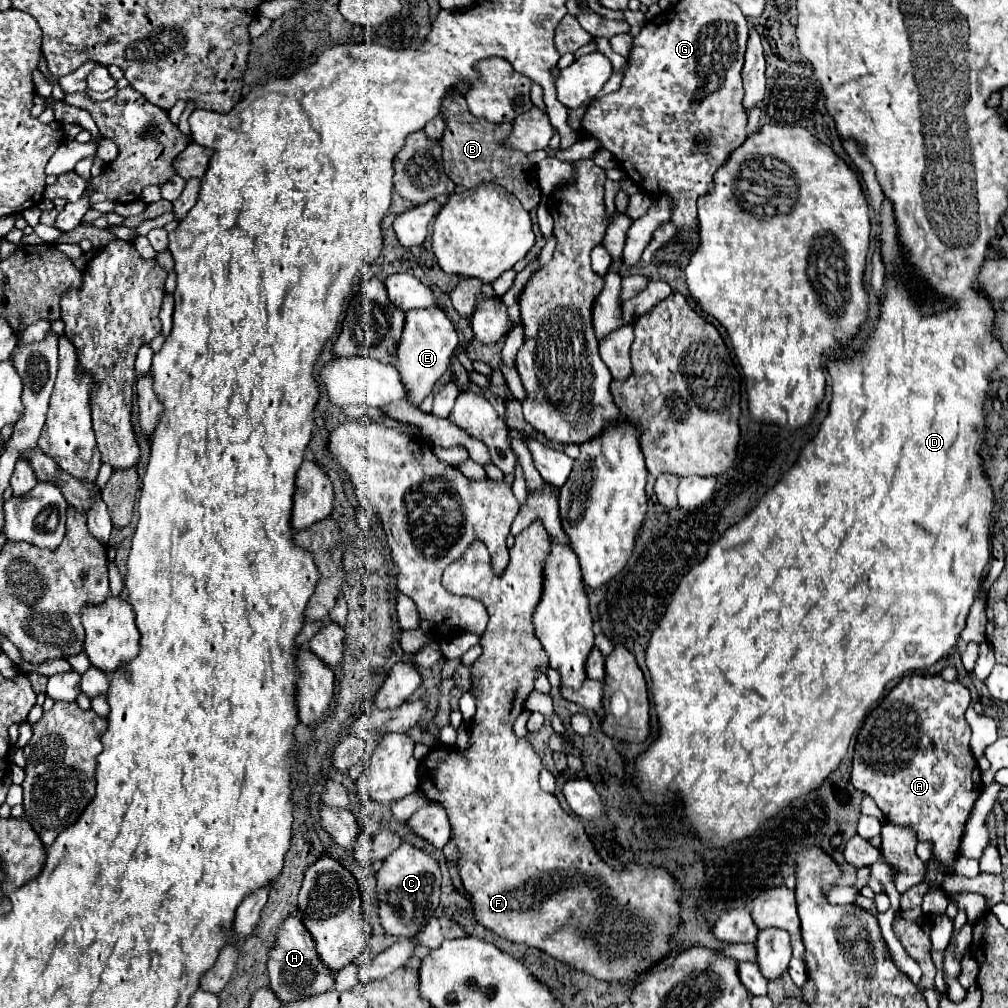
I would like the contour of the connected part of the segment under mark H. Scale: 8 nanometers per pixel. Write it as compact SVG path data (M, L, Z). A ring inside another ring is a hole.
M289 915L279 931L275 933L275 947L269 953L267 959L267 973L269 973L269 981L271 981L271 989L273 993L283 1001L283 1003L291 1003L303 997L311 997L311 995L319 995L323 991L333 989L333 973L321 965L321 961L317 959L315 953L315 943L311 939L311 935L307 933L307 929L303 927L301 919L297 915Z

